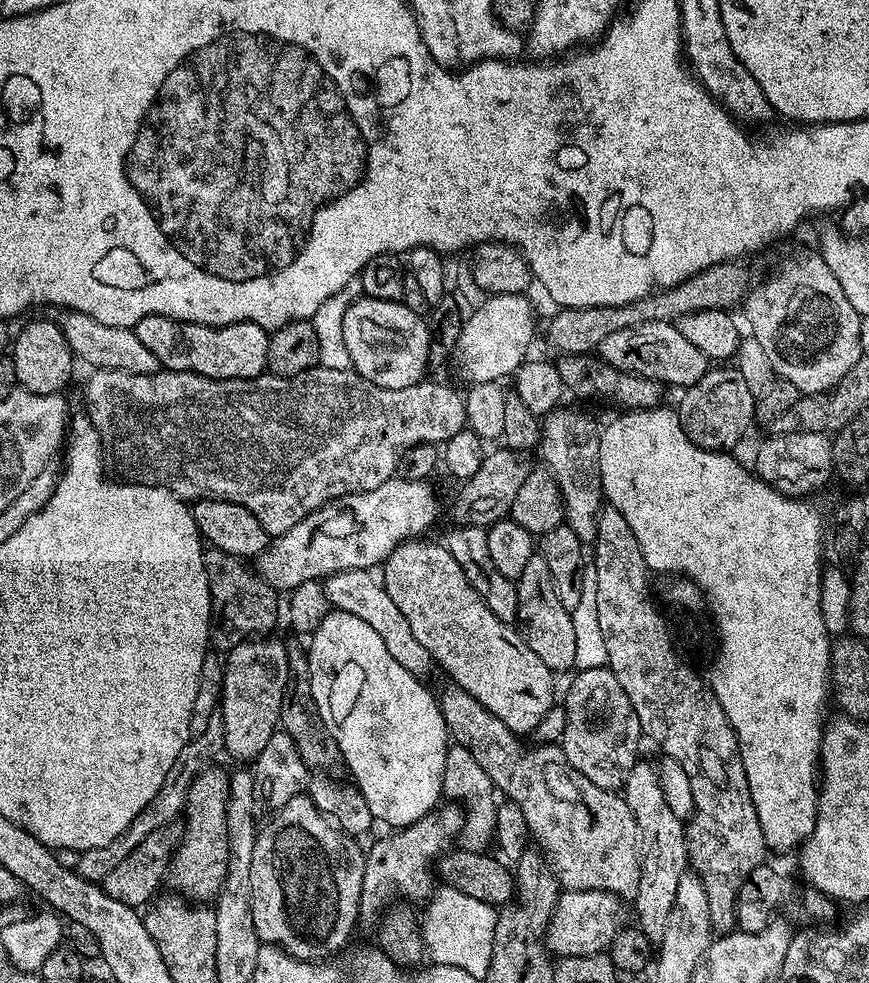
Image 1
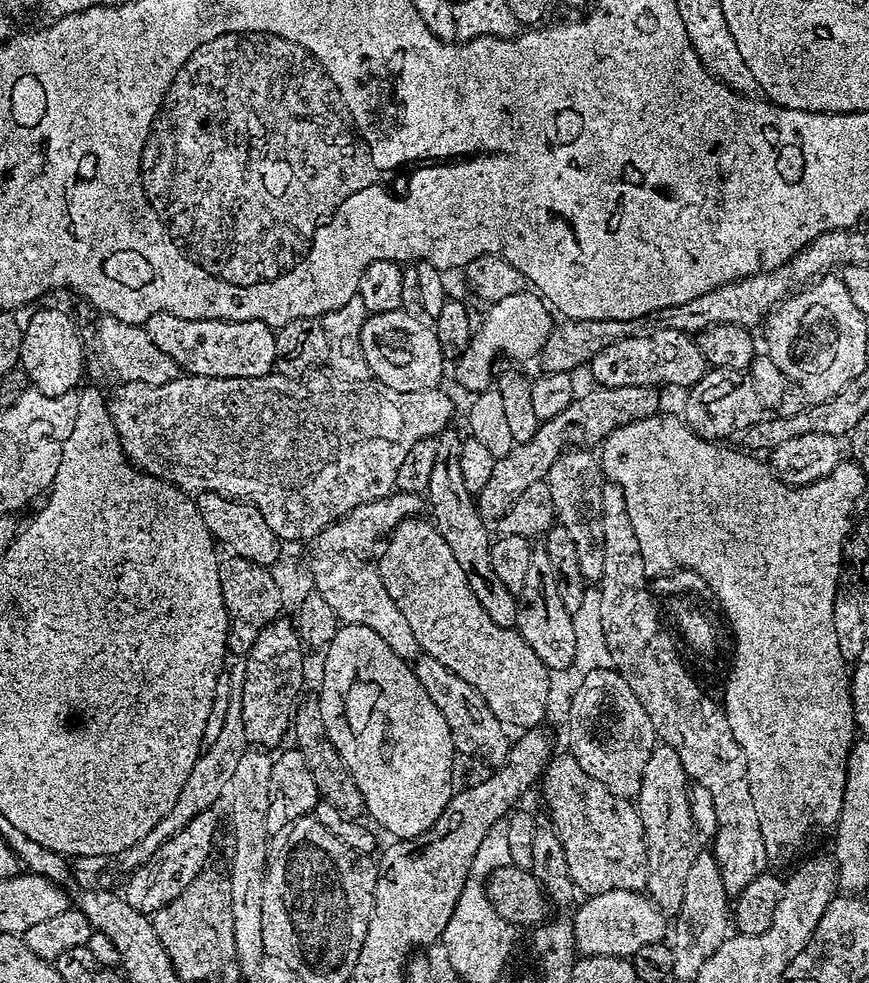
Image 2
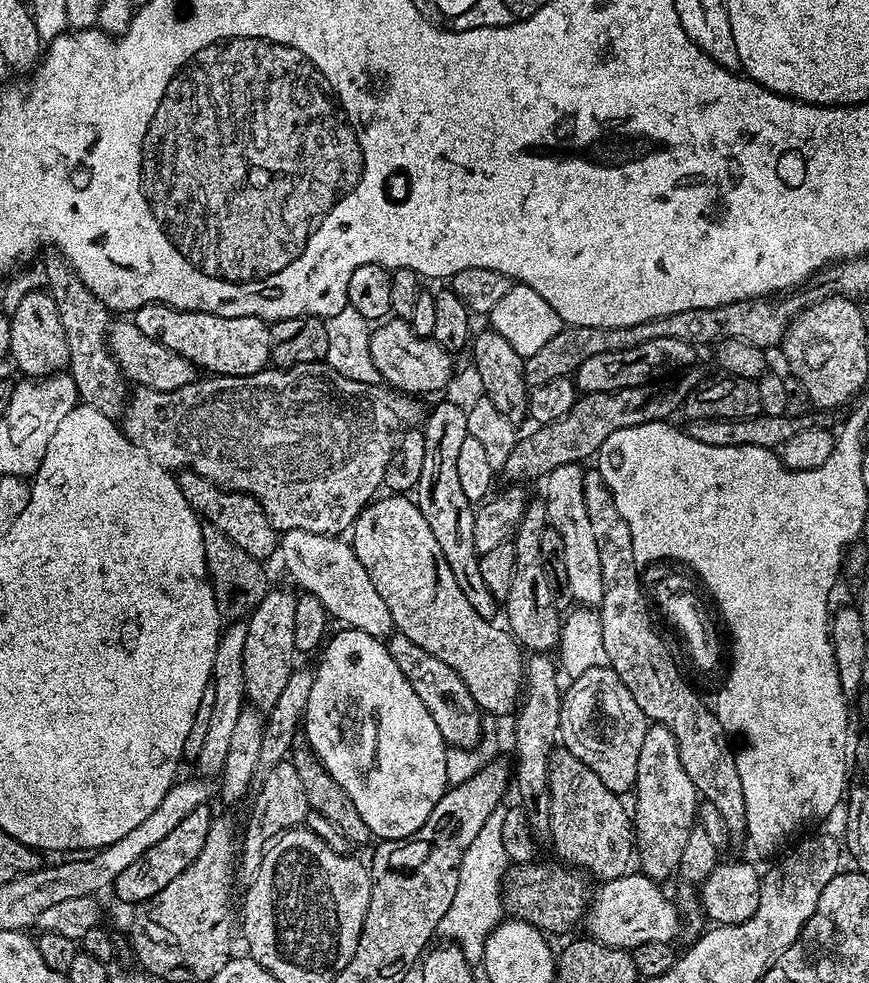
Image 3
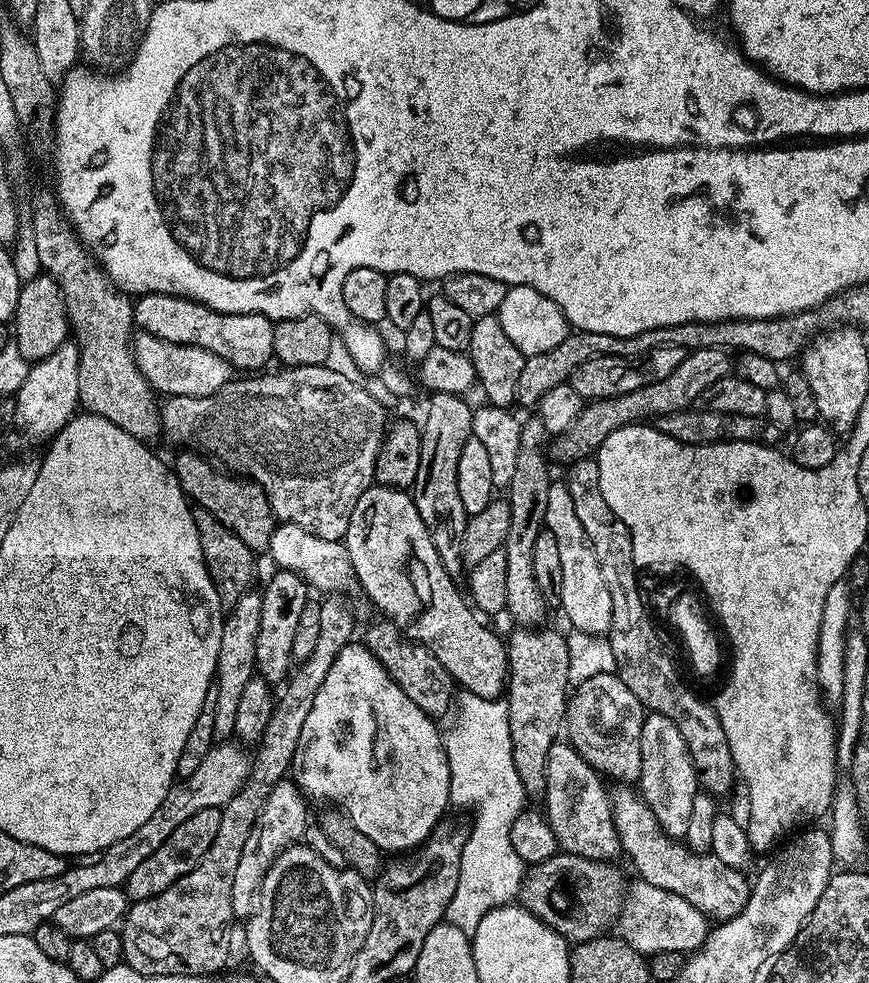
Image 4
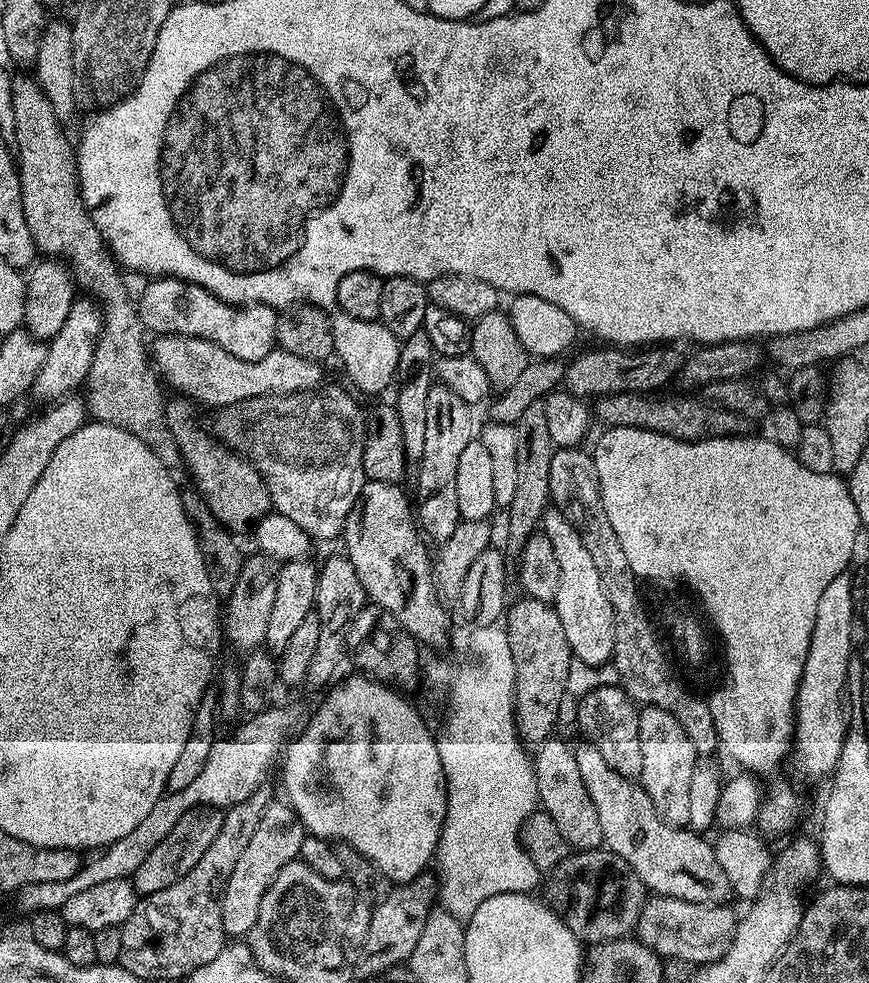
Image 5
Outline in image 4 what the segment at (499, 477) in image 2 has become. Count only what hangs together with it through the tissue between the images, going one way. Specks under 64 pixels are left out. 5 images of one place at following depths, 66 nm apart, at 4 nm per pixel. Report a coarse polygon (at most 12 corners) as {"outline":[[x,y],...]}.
{"outline":[[694,348],[674,374],[593,400],[550,456],[595,457],[614,434],[691,408],[733,375],[726,348]]}

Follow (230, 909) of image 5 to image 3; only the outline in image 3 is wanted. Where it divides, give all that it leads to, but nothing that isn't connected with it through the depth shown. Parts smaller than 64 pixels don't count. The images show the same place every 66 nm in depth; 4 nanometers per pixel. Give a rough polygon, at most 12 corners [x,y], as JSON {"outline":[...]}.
{"outline":[[290,762],[267,769],[238,868],[250,878],[269,843],[309,806]]}

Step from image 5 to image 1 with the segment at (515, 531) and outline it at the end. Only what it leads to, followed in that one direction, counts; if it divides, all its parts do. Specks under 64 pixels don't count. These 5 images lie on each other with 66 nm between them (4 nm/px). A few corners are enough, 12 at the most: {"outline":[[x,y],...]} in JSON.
{"outline":[[546,558],[516,581],[516,624],[554,674],[575,664],[572,614]]}

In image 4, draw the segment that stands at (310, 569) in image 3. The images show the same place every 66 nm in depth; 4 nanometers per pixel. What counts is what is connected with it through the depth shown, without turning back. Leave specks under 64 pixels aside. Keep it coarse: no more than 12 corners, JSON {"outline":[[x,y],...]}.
{"outline":[[277,523],[266,549],[309,589],[357,587],[343,543]]}

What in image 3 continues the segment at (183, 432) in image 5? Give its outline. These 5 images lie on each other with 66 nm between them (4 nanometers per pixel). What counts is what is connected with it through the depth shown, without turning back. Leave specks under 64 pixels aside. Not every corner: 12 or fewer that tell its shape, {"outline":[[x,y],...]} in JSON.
{"outline":[[198,474],[178,476],[182,498],[250,558],[268,562],[278,533],[246,492]]}

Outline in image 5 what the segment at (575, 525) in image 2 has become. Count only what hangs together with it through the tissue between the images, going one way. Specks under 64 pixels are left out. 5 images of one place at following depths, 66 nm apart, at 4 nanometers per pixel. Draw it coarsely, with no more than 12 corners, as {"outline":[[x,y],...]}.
{"outline":[[555,506],[554,545],[554,605],[573,657],[608,664],[614,614],[590,550]]}

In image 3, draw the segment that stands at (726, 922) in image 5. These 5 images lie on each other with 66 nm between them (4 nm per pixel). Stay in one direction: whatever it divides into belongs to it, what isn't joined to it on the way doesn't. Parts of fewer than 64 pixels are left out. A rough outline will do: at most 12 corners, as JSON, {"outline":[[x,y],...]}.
{"outline":[[643,874],[603,881],[582,921],[611,948],[672,942],[680,909]]}

